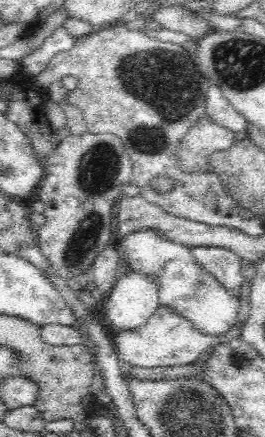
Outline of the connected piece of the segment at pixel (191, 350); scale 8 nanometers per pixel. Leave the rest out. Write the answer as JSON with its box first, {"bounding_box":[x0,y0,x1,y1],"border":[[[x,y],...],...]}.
{"bounding_box":[113,305,223,368],"border":[[[160,305],[141,326],[133,330],[118,331],[113,336],[113,346],[117,349],[122,364],[155,368],[177,366],[196,361],[203,352],[213,349],[223,342],[223,337],[203,334],[196,325],[182,314],[168,306]]]}

